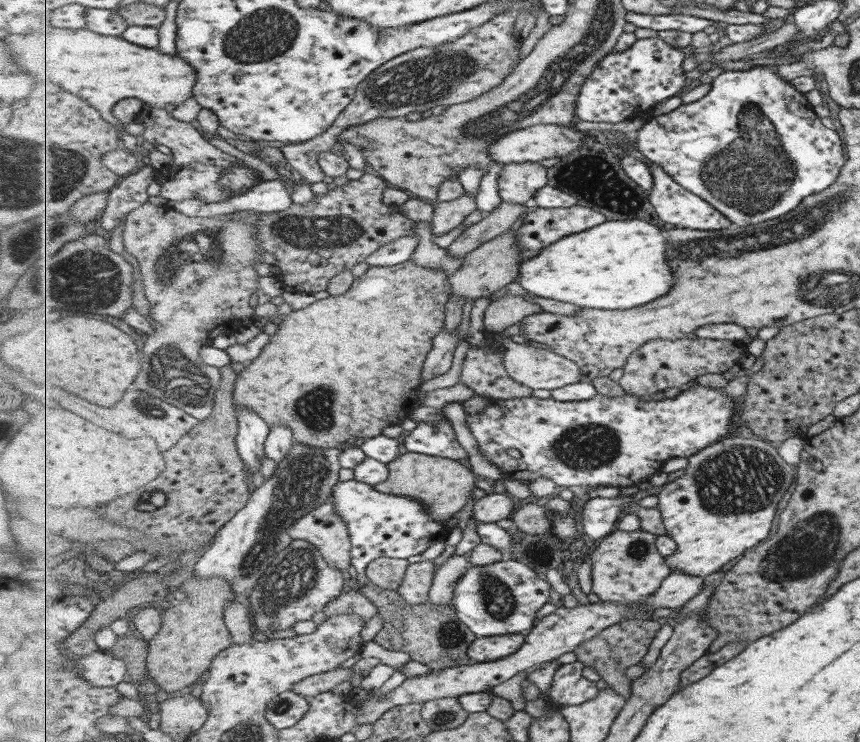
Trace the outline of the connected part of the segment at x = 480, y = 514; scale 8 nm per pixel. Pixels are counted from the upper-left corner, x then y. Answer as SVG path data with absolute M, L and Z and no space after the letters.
M499 489L480 497L475 502L472 512L477 521L495 523L509 518L509 514L515 510L515 503L513 496Z

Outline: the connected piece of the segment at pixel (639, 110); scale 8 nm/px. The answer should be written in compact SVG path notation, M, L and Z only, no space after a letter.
M657 38L639 39L623 51L612 50L603 57L587 79L575 103L576 118L589 122L619 124L632 116L642 116L657 104L680 95L687 84L683 62L688 50Z

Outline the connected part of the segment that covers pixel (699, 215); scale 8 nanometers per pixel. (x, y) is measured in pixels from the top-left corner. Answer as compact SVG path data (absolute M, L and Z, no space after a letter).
M645 158L649 167L653 171L655 184L651 190L651 202L657 210L657 214L675 226L683 229L691 229L693 231L719 231L730 228L733 224L718 209L715 209L710 201L703 200L702 197L696 196L695 193L689 192L685 186L679 184L670 173L663 170L663 166L655 164L653 160Z

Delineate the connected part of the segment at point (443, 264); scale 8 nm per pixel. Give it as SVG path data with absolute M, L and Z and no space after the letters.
M416 222L414 230L419 234L419 244L417 244L417 248L415 248L415 252L411 254L409 260L415 266L441 270L449 274L460 268L464 259L454 258L446 249L432 242L434 237L432 234L432 224Z

